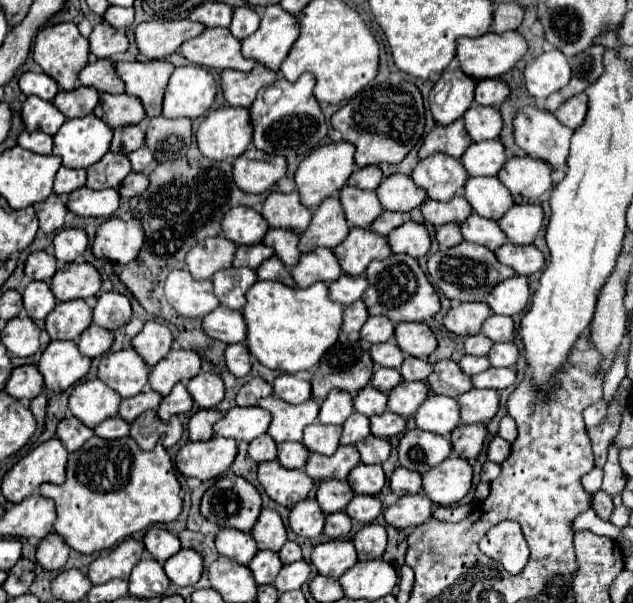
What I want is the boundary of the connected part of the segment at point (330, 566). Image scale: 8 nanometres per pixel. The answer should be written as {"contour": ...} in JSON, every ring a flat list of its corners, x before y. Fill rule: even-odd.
{"contour":[[327,540,313,548,311,562,319,574,341,578,341,574,357,562,357,552,349,540]]}

